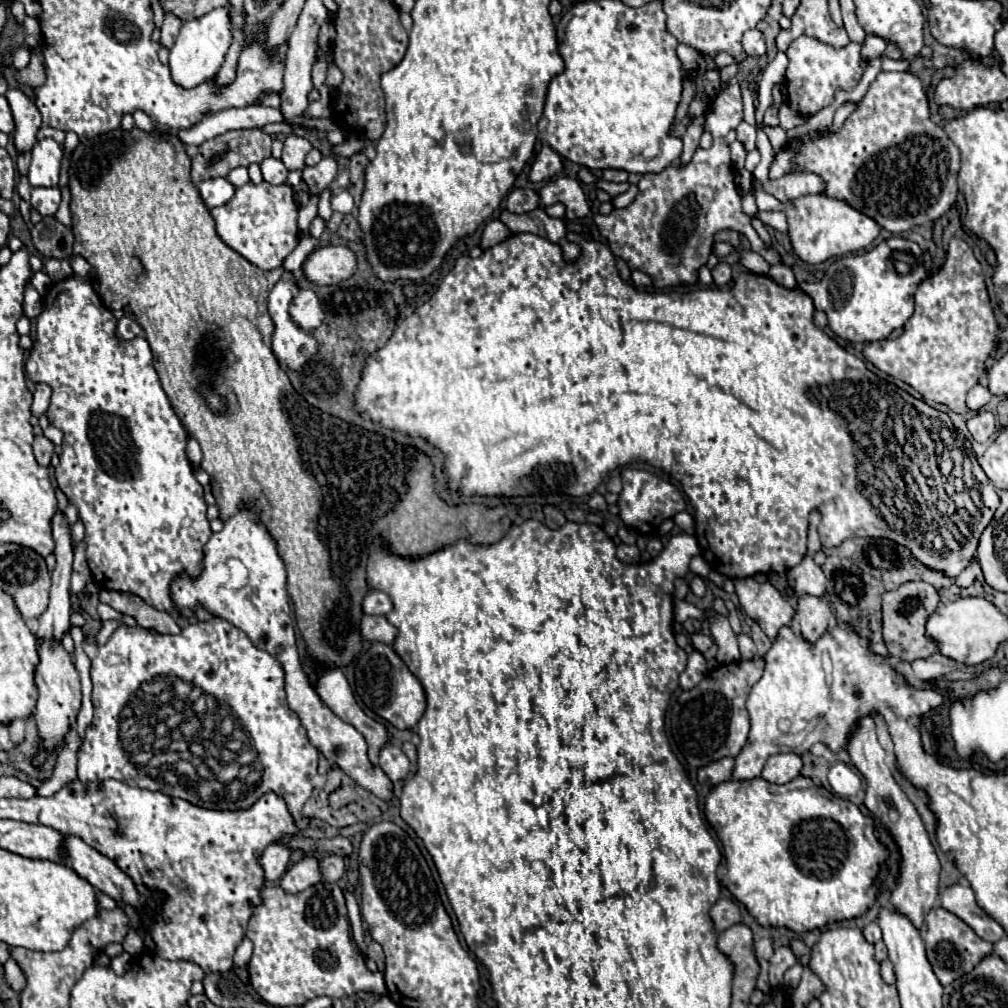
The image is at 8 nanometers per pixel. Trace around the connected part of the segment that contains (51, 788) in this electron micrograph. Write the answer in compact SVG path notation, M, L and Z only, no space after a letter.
M68 745L58 749L58 757L56 757L56 767L50 779L46 779L42 783L42 787L38 789L38 795L54 795L56 791L60 791L64 785L76 781L76 765L78 765L78 751L70 749Z

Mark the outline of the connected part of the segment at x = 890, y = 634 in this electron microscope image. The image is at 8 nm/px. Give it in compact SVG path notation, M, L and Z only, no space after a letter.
M922 581L904 583L898 589L886 591L882 595L882 635L884 635L888 653L892 657L912 663L916 659L926 659L932 653L936 653L936 643L926 639L924 625L926 625L926 619L936 611L938 603L940 603L940 595L934 591L934 587Z

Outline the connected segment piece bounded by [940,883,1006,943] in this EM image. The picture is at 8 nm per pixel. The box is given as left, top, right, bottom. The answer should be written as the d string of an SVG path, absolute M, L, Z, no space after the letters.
M956 883L956 885L948 887L948 889L944 889L940 899L942 899L944 909L958 915L982 939L986 939L990 943L996 943L998 939L1002 939L1006 935L1004 929L976 903L976 897L974 897L974 891L972 891L970 885Z

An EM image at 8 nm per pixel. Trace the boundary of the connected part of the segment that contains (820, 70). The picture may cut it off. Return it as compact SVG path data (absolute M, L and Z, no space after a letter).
M806 35L796 37L786 51L790 65L786 69L783 93L785 101L800 115L818 113L826 107L838 89L854 89L864 73L864 63L860 59L860 45L848 43L842 49L826 47L826 43L818 43L818 39L810 39Z

